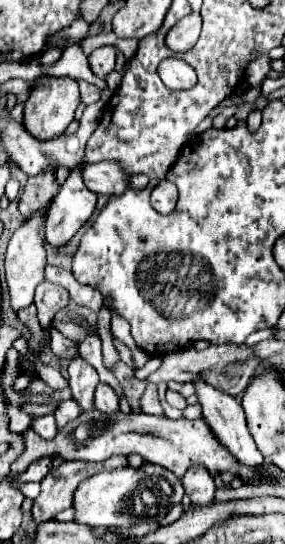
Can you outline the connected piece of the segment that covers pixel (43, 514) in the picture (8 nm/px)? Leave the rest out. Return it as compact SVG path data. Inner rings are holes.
M68 462L50 470L42 480L42 492L34 498L32 520L36 524L42 524L60 510L70 508L72 492L76 490L76 486L96 472L102 472L102 464Z

